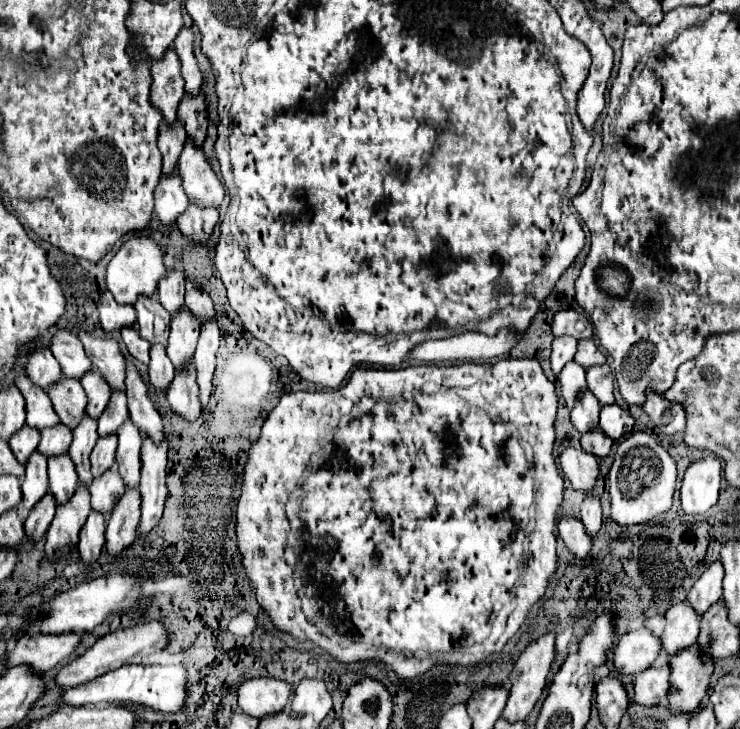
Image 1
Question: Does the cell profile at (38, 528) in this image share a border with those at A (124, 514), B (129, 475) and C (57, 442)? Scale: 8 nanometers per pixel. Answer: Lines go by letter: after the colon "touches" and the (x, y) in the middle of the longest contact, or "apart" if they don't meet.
A: apart
B: apart
C: apart

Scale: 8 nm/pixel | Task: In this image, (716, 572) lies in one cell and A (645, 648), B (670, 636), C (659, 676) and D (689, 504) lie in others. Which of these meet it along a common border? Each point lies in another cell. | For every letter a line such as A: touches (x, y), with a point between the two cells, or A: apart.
A: apart
B: touches (692, 607)
C: apart
D: apart

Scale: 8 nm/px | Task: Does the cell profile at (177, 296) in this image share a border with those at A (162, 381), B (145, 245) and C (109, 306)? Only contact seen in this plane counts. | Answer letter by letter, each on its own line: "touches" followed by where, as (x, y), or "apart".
A: apart
B: touches (159, 280)
C: apart

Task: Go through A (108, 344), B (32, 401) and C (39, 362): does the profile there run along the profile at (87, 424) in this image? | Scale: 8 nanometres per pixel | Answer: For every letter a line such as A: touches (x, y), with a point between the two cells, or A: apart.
A: apart
B: apart
C: apart

